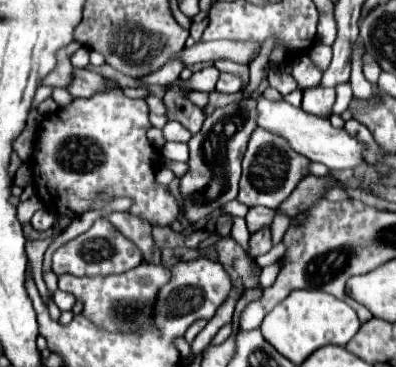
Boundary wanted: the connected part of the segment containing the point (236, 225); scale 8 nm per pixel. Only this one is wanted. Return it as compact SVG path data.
M223 211L223 215L231 217L231 237L245 249L249 251L249 231L247 231L247 225L245 225L245 219L243 217L235 217L235 215L229 215Z

